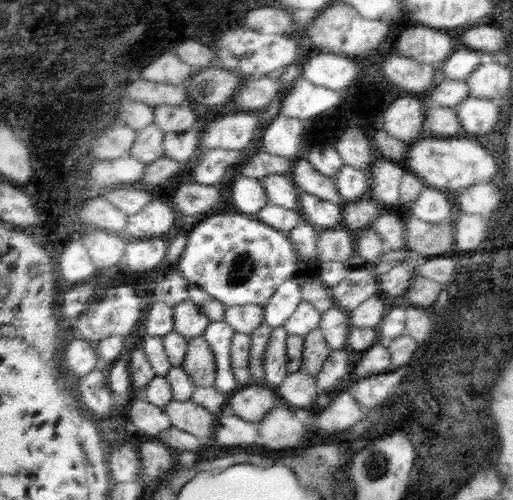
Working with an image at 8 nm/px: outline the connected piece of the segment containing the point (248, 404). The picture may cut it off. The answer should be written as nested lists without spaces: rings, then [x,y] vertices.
[[[248,384],[228,398],[228,412],[253,424],[259,423],[276,405],[281,404],[275,389]]]

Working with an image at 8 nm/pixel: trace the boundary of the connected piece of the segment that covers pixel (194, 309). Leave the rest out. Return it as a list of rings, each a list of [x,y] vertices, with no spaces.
[[[188,298],[173,307],[173,321],[173,330],[190,339],[202,337],[210,320],[200,307]]]

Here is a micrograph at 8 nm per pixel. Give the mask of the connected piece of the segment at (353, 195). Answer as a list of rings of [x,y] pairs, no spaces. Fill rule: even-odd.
[[[344,165],[333,177],[337,193],[346,202],[364,199],[369,196],[371,176],[367,171]]]

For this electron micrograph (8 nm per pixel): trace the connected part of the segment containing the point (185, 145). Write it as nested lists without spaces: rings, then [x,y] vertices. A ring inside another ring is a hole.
[[[193,127],[186,132],[166,132],[163,136],[162,148],[165,156],[176,162],[190,162],[194,156],[198,156],[201,141],[201,127]]]

